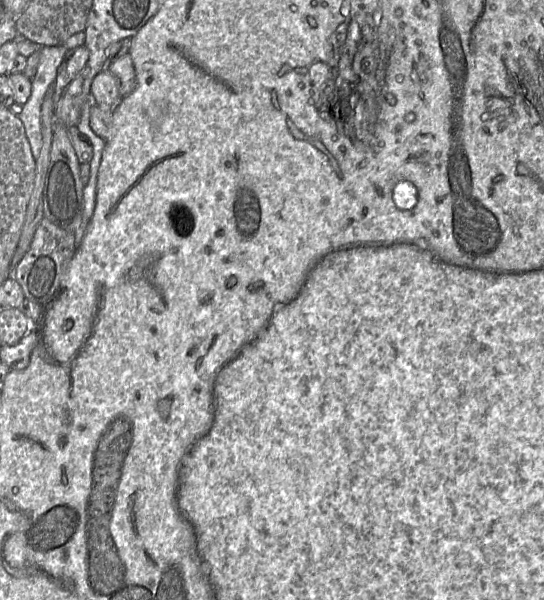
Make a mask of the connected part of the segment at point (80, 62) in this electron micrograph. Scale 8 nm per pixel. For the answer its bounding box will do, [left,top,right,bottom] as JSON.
[53,45,89,112]

